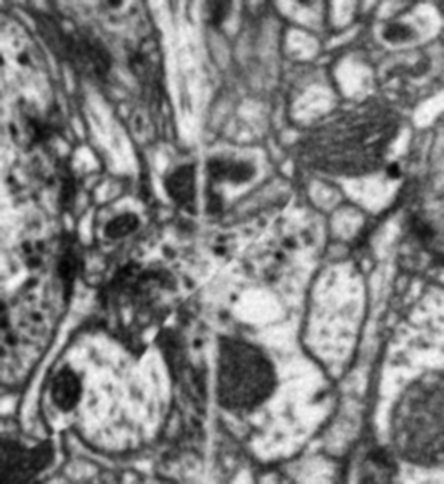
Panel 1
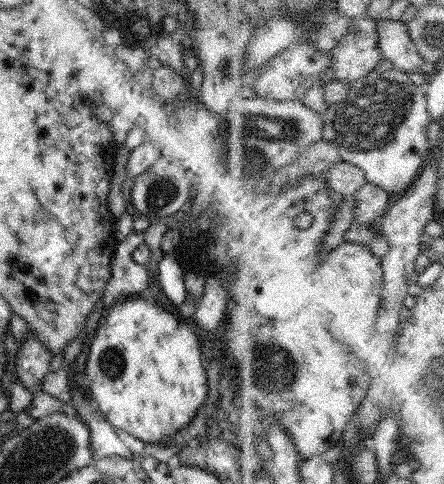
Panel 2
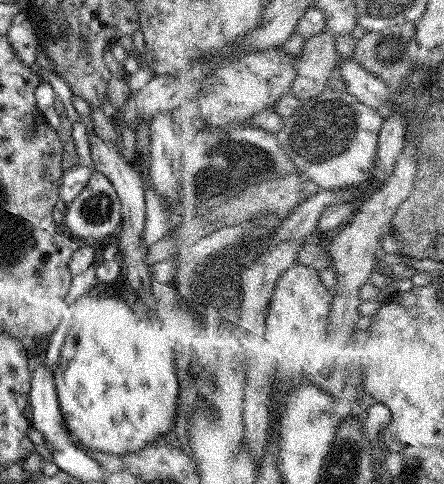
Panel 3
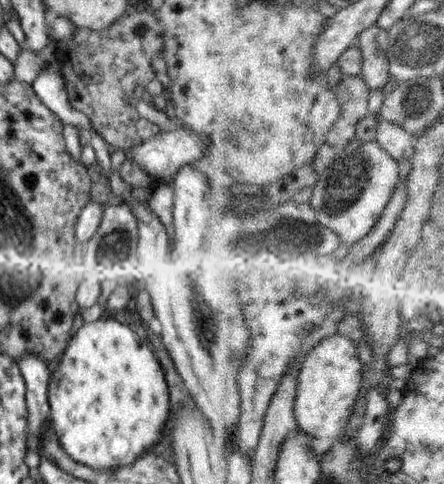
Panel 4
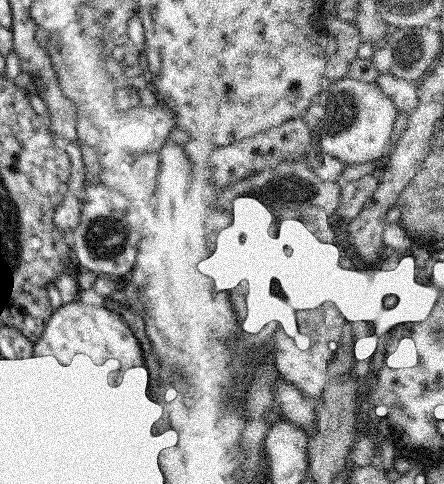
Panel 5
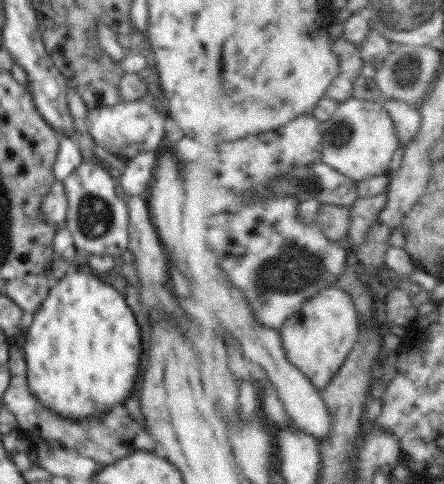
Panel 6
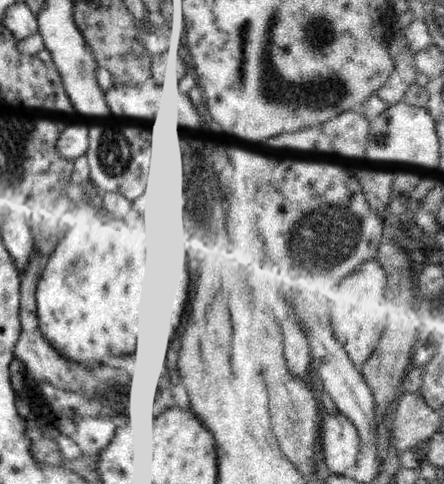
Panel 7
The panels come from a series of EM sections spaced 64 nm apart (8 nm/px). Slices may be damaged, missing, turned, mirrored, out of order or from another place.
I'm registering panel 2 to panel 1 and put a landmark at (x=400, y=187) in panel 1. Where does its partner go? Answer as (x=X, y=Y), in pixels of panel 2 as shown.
(x=420, y=171)

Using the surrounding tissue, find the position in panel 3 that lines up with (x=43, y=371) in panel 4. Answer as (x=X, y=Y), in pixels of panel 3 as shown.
(x=44, y=341)

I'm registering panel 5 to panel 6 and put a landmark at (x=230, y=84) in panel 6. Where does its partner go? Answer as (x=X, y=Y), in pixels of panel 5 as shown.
(x=223, y=85)

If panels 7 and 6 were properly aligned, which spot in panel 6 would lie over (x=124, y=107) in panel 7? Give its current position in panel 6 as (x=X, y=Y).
(x=94, y=123)

